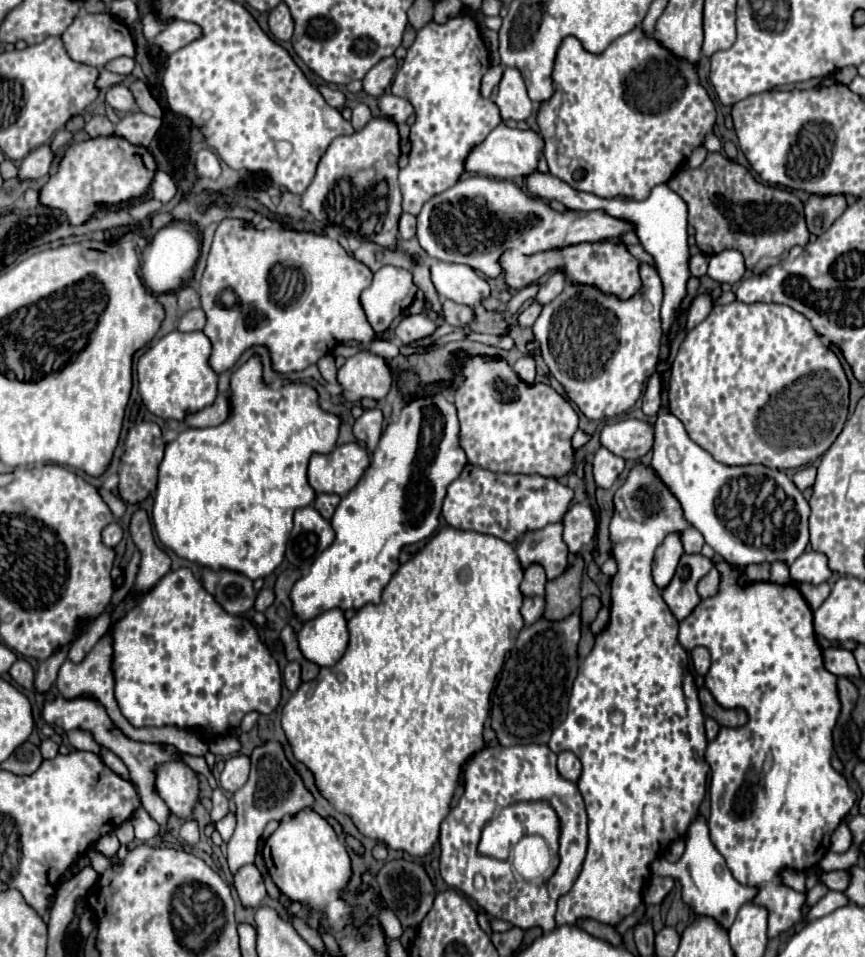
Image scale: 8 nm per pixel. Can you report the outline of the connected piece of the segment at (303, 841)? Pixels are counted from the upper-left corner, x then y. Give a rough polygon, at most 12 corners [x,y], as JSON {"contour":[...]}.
{"contour":[[302,809],[280,821],[262,855],[288,899],[352,923],[342,839]]}

